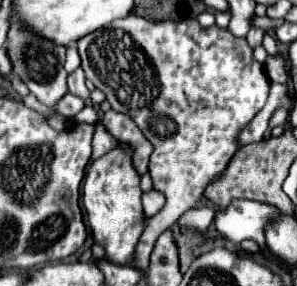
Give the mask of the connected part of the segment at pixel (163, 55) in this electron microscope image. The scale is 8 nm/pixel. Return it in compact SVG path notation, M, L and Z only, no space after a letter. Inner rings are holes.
M125 16L113 20L109 26L87 34L77 42L81 68L85 70L87 80L95 84L95 88L103 90L107 102L113 110L129 114L135 124L145 132L147 140L155 146L149 162L149 172L153 178L153 188L161 190L167 198L167 204L159 214L149 218L145 232L135 248L133 266L139 270L147 270L149 254L153 250L155 240L161 232L171 228L177 218L195 208L201 200L203 188L223 172L227 160L237 152L235 136L239 128L249 124L255 114L265 106L269 96L269 78L263 72L263 64L253 58L253 50L245 38L233 36L229 30L219 26L211 26L209 30L201 28L197 20L163 20L149 22L139 16Z

